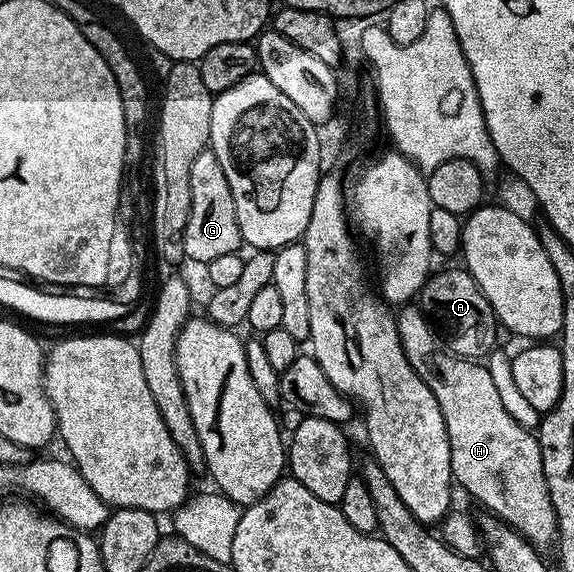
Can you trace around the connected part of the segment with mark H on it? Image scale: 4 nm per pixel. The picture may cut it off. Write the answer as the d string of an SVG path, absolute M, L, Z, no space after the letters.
M407 305L403 310L406 311L402 315L399 313L396 318L400 344L404 348L408 364L412 364L414 371L422 377L424 384L428 384L440 404L450 441L450 473L453 481L457 485L459 482L480 505L487 506L496 517L503 518L506 521L503 523L517 530L527 542L538 548L543 548L549 542L551 545L556 538L556 519L546 487L542 449L537 437L527 427L512 420L512 416L508 416L508 408L504 408L500 392L496 392L489 365L451 354L417 305Z

